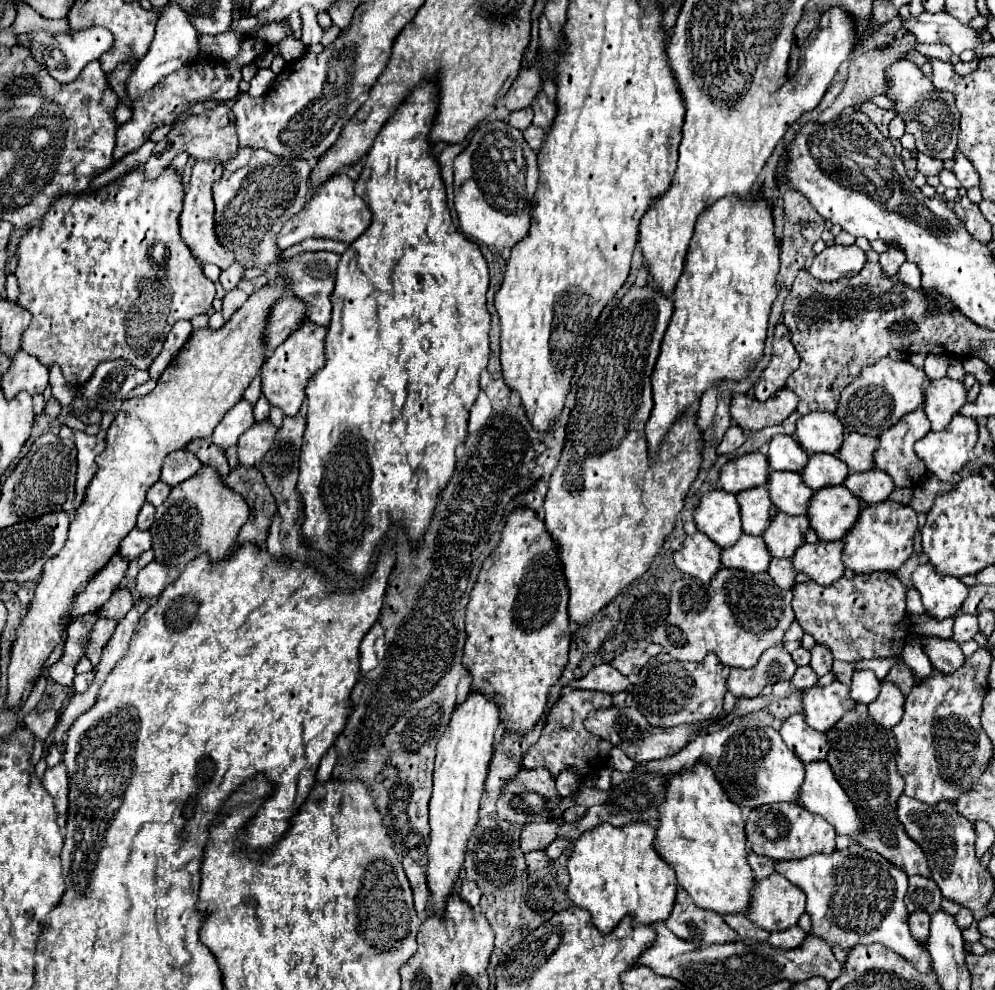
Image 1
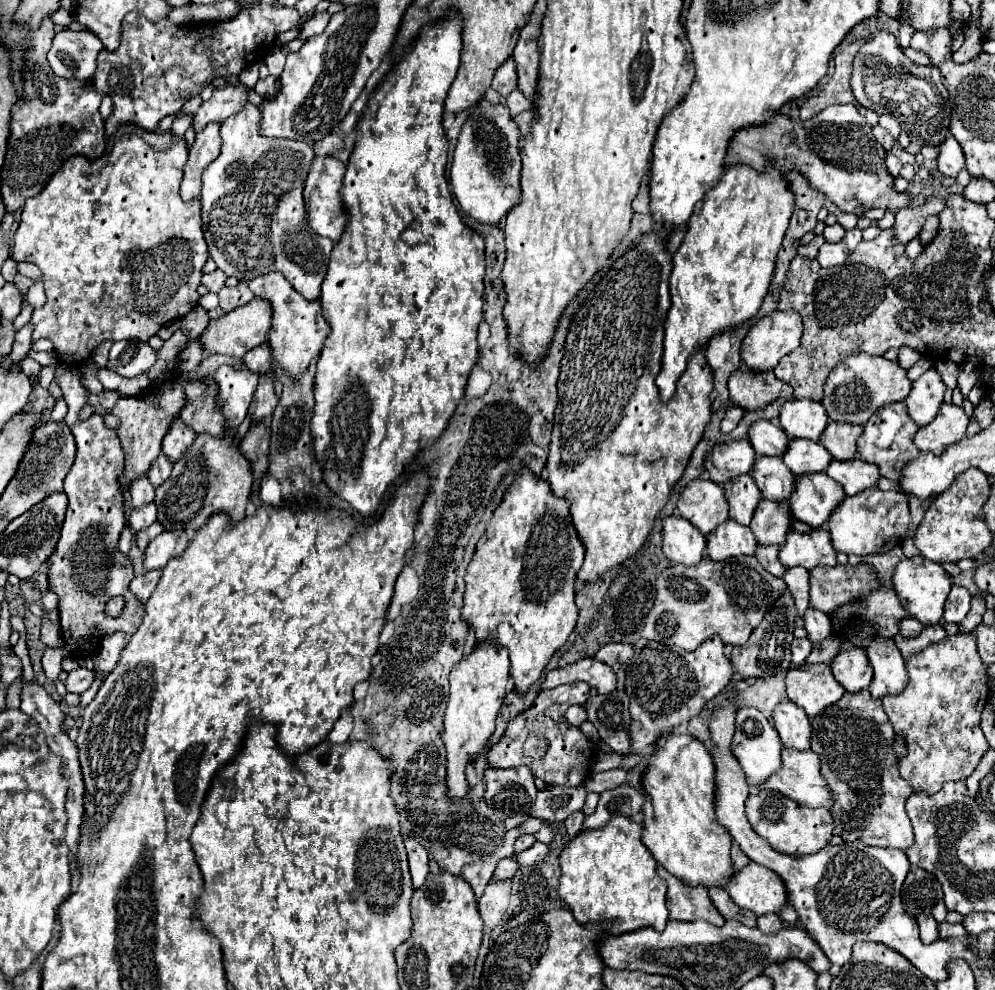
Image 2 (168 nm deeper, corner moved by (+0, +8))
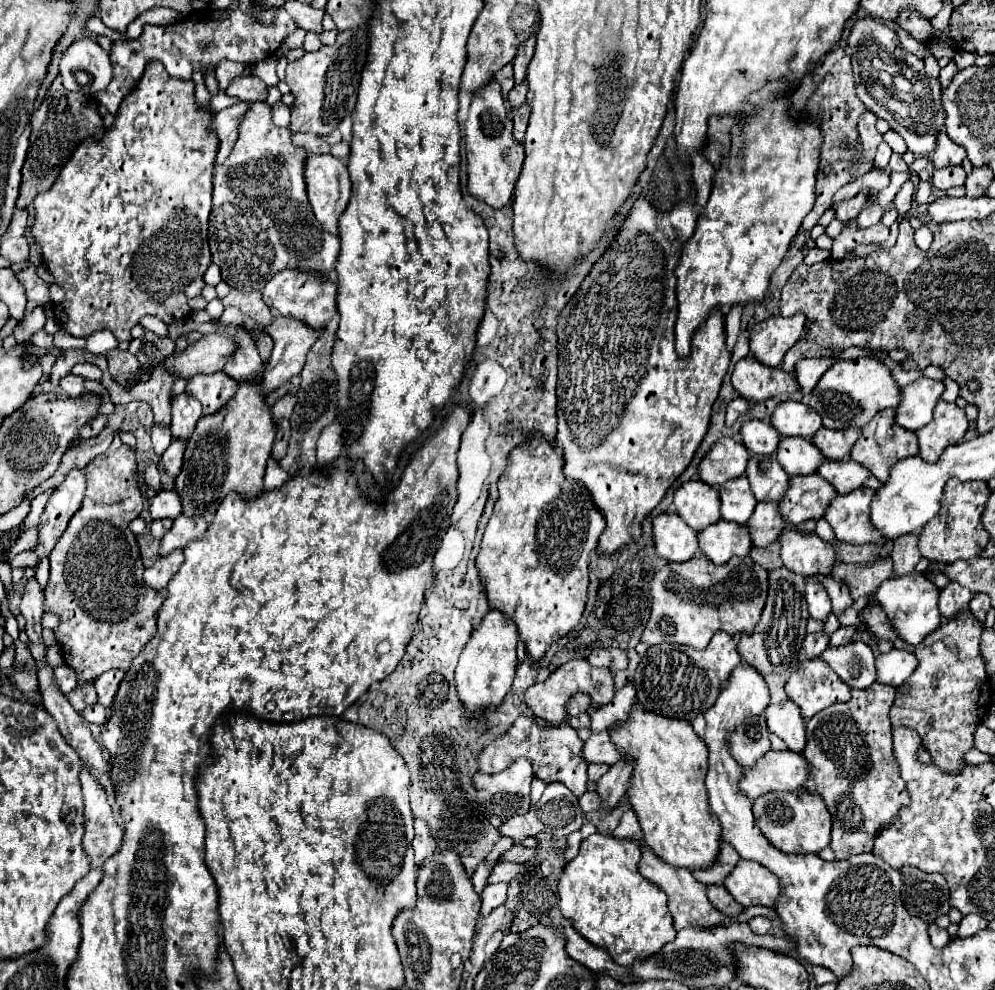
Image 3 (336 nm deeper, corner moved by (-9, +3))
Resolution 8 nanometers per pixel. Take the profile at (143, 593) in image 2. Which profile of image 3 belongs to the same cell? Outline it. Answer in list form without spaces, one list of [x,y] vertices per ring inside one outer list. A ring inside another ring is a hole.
[[[177,549],[177,553],[169,553],[169,557],[159,557],[153,567],[145,569],[145,583],[157,591],[163,591],[171,577],[179,571],[185,555],[183,549]]]

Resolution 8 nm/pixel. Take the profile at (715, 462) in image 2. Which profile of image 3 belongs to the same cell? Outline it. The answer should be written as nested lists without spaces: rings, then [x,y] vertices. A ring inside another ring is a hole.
[[[721,437],[701,459],[697,475],[711,487],[717,487],[729,479],[735,479],[745,473],[749,453],[745,445],[731,437]]]

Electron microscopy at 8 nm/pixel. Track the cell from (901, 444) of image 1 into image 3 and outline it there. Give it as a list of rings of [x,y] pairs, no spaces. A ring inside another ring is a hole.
[[[883,409],[881,413],[877,413],[873,417],[873,421],[869,421],[869,425],[865,425],[861,429],[861,435],[857,439],[857,443],[853,445],[851,449],[851,459],[857,461],[859,465],[863,465],[865,469],[869,469],[871,475],[875,475],[881,483],[887,481],[889,477],[889,469],[905,459],[905,457],[911,457],[911,455],[917,455],[919,449],[917,449],[917,437],[913,431],[907,431],[903,427],[899,427],[893,419],[893,409]]]

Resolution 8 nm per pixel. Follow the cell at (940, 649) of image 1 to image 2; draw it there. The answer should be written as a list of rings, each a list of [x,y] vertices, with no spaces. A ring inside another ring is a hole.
[[[906,618],[906,620],[902,620],[902,624],[900,624],[900,632],[902,632],[906,638],[916,638],[922,630],[924,630],[924,624],[916,622],[914,618]]]

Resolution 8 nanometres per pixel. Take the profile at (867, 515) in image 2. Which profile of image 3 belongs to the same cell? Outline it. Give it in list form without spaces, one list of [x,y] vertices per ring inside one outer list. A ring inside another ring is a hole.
[[[861,487],[847,495],[837,495],[825,513],[825,521],[831,525],[835,535],[853,545],[885,543],[879,531],[869,523],[869,503],[875,491]]]

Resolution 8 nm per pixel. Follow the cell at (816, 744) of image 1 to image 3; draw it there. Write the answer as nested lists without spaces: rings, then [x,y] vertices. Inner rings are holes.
[[[791,699],[783,703],[771,703],[763,715],[769,731],[781,737],[789,751],[801,751],[805,747],[805,719]]]

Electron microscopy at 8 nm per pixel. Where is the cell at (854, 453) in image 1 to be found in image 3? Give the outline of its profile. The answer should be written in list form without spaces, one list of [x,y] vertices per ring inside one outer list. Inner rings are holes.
[[[821,427],[813,437],[811,443],[821,449],[827,459],[843,459],[849,457],[851,447],[859,439],[861,429],[847,427],[847,429],[825,429]]]

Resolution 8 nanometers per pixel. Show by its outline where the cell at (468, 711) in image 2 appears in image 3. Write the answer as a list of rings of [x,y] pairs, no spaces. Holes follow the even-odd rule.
[[[489,609],[487,615],[481,619],[479,627],[473,629],[465,649],[459,655],[459,665],[455,669],[455,681],[459,697],[469,711],[479,709],[495,709],[511,689],[515,669],[517,669],[517,625],[505,617],[505,613],[497,613]]]

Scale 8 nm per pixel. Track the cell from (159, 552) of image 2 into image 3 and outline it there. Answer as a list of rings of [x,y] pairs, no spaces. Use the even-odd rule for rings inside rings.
[[[179,515],[173,519],[173,527],[161,539],[161,555],[171,553],[173,549],[185,547],[189,541],[199,539],[207,531],[207,521],[203,517],[185,517]]]

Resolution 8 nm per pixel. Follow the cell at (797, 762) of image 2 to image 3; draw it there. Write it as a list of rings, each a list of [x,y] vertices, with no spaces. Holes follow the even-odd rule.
[[[769,751],[755,769],[745,769],[741,775],[741,793],[751,801],[769,791],[797,791],[803,789],[807,779],[807,761],[801,753],[793,751]]]

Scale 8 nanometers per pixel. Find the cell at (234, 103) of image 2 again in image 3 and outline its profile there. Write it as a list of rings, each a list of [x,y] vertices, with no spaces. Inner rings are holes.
[[[243,75],[243,77],[235,77],[229,83],[227,95],[235,95],[243,103],[265,101],[267,99],[267,85],[255,75]]]

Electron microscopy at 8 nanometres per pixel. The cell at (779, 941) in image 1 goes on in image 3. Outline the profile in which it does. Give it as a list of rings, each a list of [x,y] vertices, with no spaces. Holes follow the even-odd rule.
[[[753,917],[749,921],[749,927],[753,929],[753,933],[759,933],[759,935],[765,935],[769,929],[771,929],[771,921],[767,917]]]

